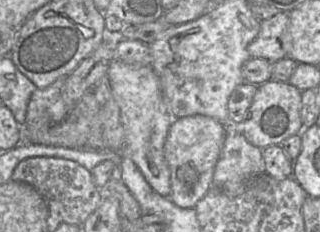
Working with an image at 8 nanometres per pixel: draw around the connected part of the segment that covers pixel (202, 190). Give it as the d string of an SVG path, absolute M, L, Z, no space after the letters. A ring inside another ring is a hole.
M193 115L172 120L164 144L164 155L170 170L170 199L176 206L194 208L205 196L212 186L215 166L224 141L224 127L214 118Z

